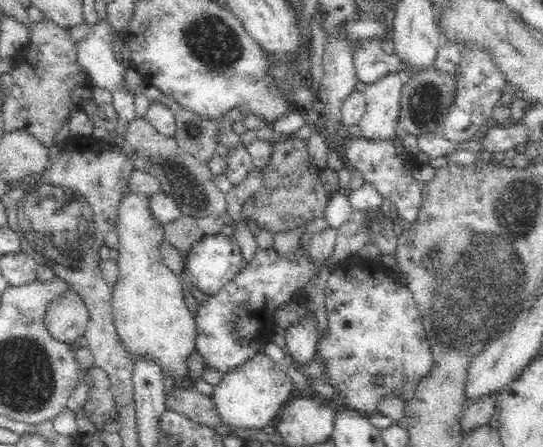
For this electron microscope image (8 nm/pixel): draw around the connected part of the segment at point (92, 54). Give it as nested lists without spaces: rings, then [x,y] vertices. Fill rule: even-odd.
[[[106,25],[91,27],[87,35],[77,43],[77,59],[83,70],[89,75],[90,80],[92,80],[89,82],[91,87],[103,88],[111,92],[113,96],[113,106],[115,106],[115,111],[117,111],[117,115],[119,115],[119,122],[117,122],[117,126],[115,126],[114,130],[115,133],[122,134],[124,124],[127,121],[135,119],[137,116],[134,109],[133,93],[128,92],[122,83],[125,69],[119,64],[119,60],[115,59],[113,47],[111,46],[112,42],[113,32],[110,27]]]

